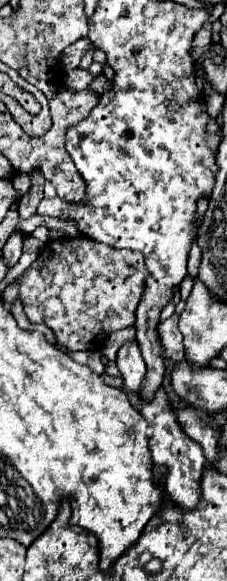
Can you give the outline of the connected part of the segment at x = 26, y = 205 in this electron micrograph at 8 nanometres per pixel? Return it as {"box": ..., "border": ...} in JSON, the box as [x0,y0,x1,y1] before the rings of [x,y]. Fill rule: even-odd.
{"box":[18,185,44,219],"border":[[[34,185],[34,187],[30,189],[30,193],[28,193],[26,197],[22,197],[22,201],[20,201],[20,205],[18,205],[18,215],[20,215],[20,219],[32,217],[32,215],[36,213],[36,207],[38,207],[38,203],[42,201],[42,197],[44,197],[42,187],[40,187],[40,185]]]}

